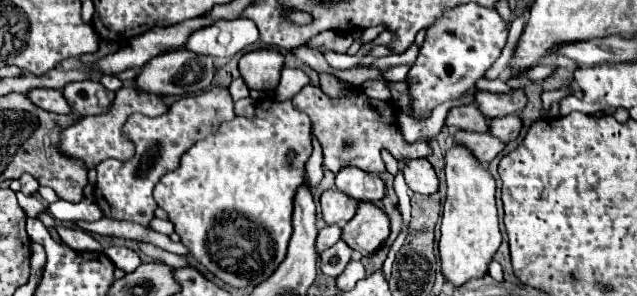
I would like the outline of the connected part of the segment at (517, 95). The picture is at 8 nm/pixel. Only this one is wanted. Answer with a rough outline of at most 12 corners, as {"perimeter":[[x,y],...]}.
{"perimeter":[[479,90],[473,102],[487,118],[519,112],[523,90],[491,94]]}

